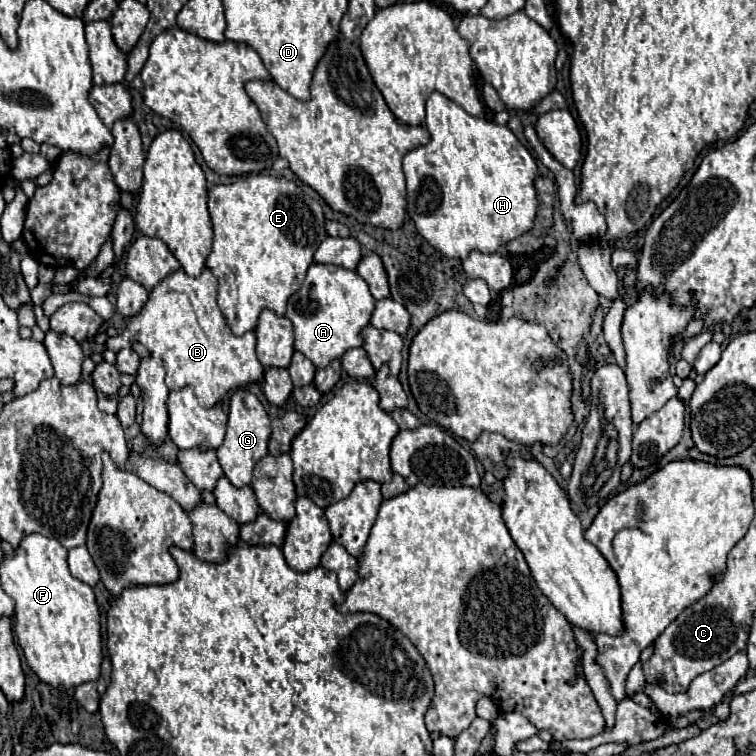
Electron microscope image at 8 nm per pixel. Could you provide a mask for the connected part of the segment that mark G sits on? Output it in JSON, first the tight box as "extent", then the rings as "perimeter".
{"extent":[218,389,270,487],"perimeter":[[[246,389],[234,391],[230,397],[230,413],[228,413],[228,429],[224,443],[218,447],[218,461],[226,473],[226,479],[234,487],[246,487],[252,483],[254,465],[268,453],[270,441],[270,417],[256,395]]]}

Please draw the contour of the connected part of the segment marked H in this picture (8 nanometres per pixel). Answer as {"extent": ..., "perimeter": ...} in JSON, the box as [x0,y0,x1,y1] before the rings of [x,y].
{"extent":[404,93,538,259],"perimeter":[[[432,93],[426,101],[426,129],[432,139],[428,145],[406,153],[404,173],[408,187],[408,215],[416,223],[418,233],[430,241],[434,249],[450,259],[466,259],[474,249],[496,253],[502,243],[514,241],[532,229],[538,207],[534,191],[536,159],[506,125],[468,115],[442,93]]]}

